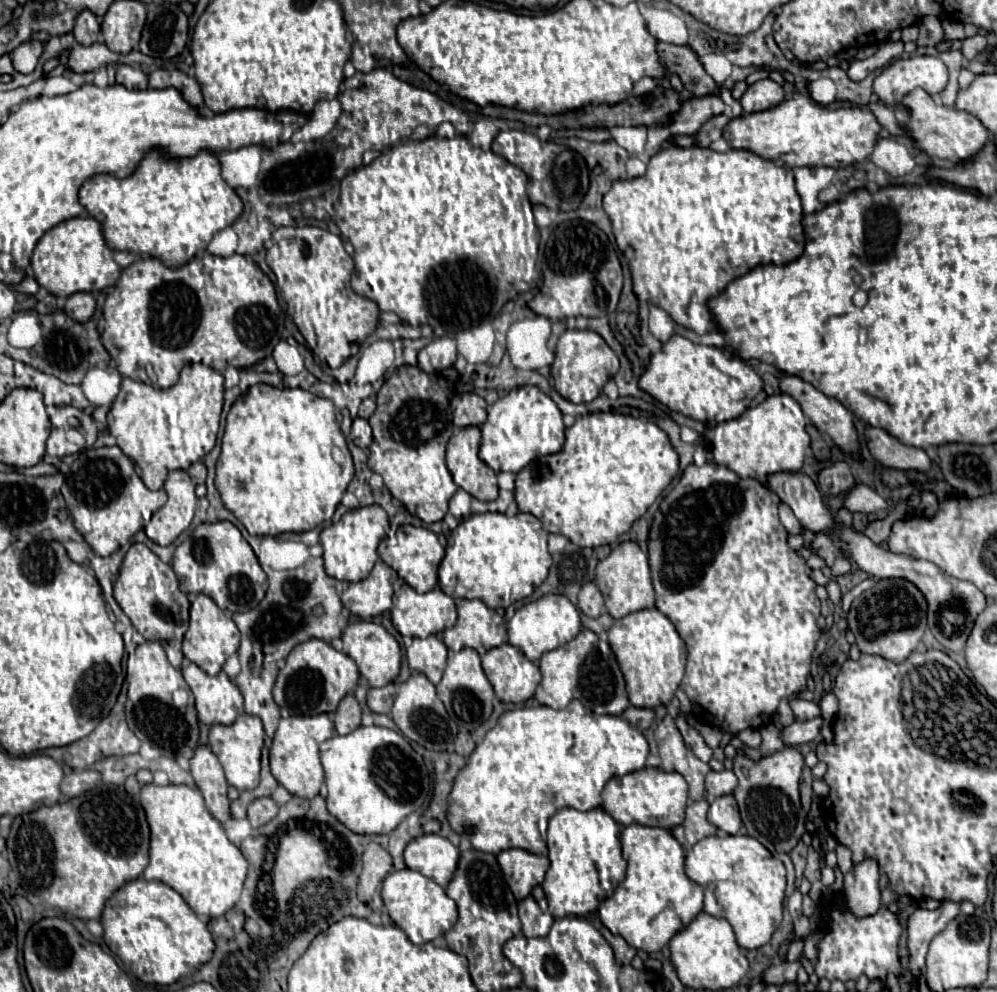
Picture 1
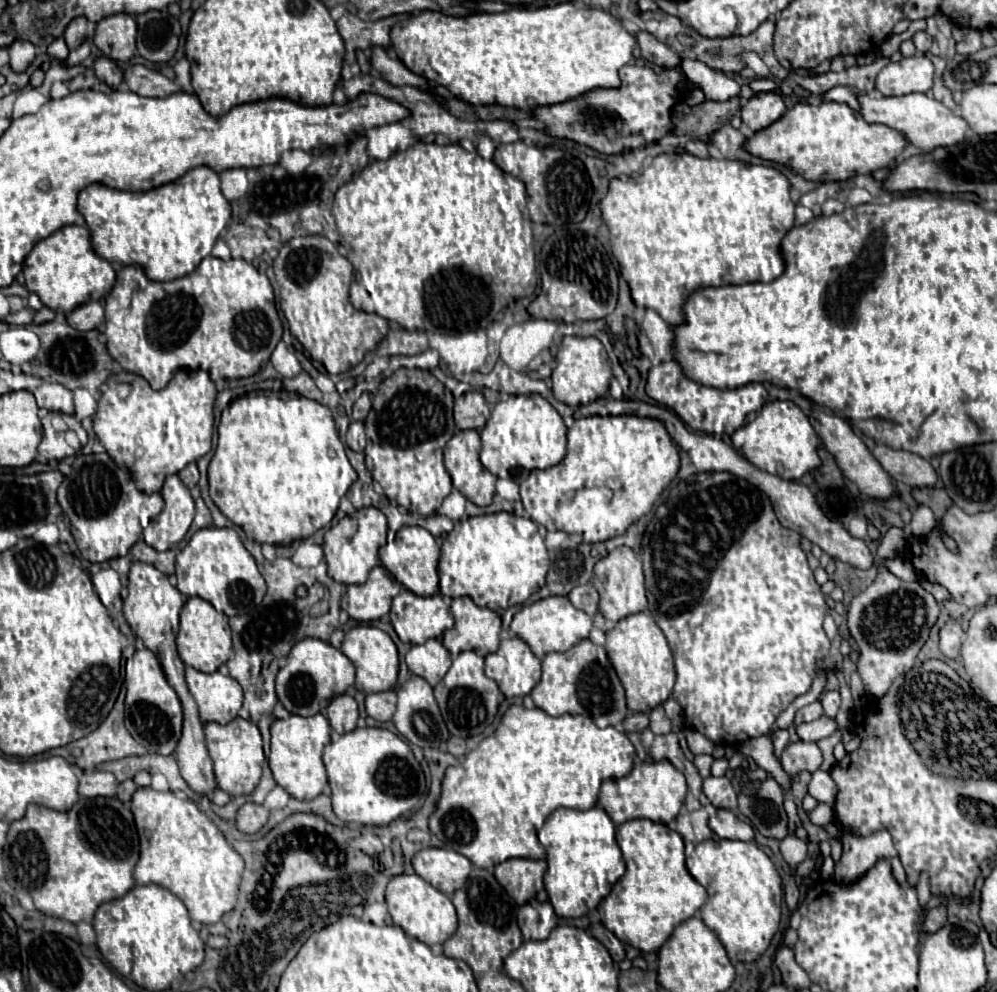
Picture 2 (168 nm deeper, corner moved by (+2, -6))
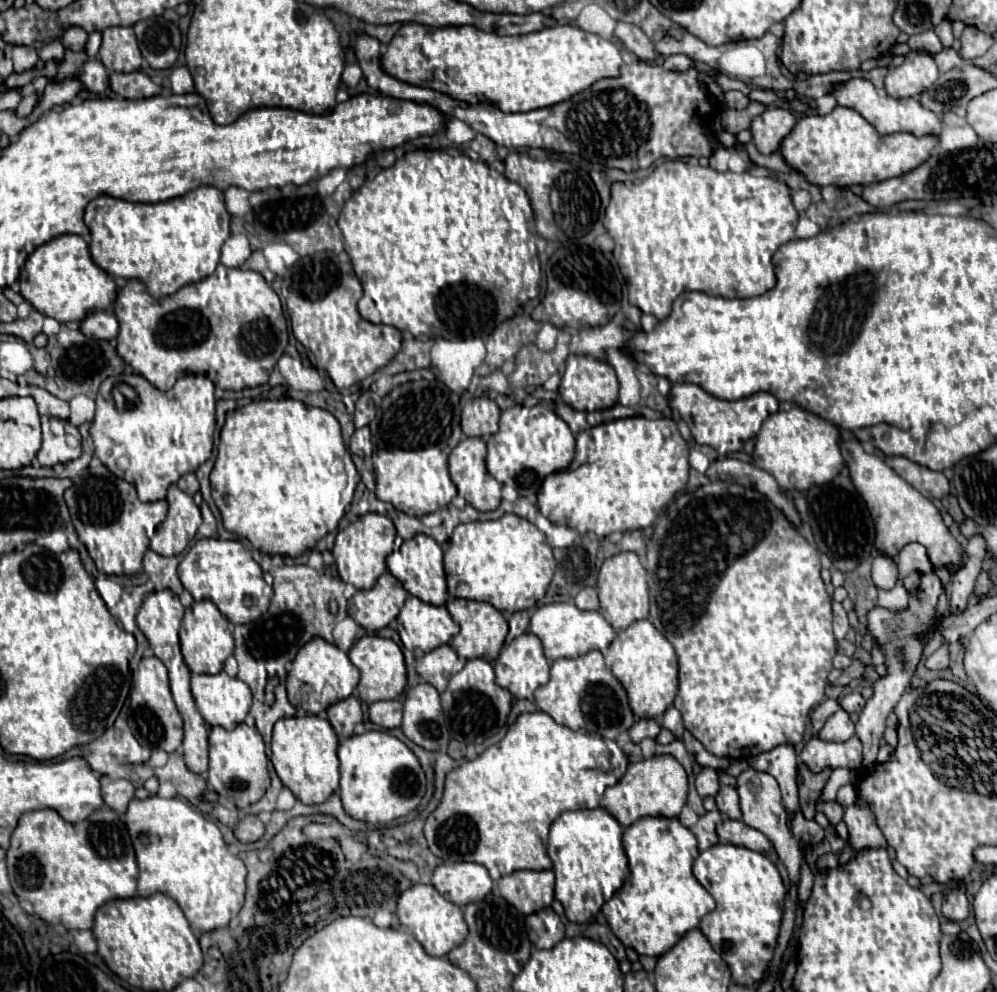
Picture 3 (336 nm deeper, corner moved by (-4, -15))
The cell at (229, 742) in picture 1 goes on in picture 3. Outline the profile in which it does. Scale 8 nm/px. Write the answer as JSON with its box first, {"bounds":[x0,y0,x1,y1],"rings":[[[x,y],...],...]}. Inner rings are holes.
{"bounds":[207,723,270,809],"rings":[[[241,723],[233,731],[225,731],[223,727],[213,727],[209,731],[207,783],[219,793],[221,799],[235,803],[239,809],[245,809],[251,803],[259,801],[265,795],[267,787],[270,787],[268,762],[265,743],[255,727],[247,727],[245,723]]]}

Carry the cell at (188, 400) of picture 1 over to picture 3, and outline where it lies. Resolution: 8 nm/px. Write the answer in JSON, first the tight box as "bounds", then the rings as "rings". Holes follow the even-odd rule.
{"bounds":[89,373,215,501],"rings":[[[121,373],[105,379],[95,397],[95,417],[89,427],[89,435],[95,445],[95,457],[119,479],[133,481],[141,501],[165,499],[167,487],[181,475],[195,471],[205,463],[213,449],[215,431],[215,385],[205,375],[183,375],[169,391],[155,389],[143,375]]]}

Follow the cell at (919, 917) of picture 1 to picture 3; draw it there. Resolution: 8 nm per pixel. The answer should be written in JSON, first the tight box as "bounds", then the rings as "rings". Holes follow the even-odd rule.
{"bounds":[943,891,969,921],"rings":[[[949,891],[943,899],[943,915],[951,921],[963,921],[969,915],[969,901],[963,891]]]}

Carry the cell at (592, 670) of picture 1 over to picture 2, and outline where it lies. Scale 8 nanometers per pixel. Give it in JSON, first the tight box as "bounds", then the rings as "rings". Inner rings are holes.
{"bounds":[531,640,627,728],"rings":[[[581,640],[567,652],[551,652],[543,658],[541,682],[531,692],[533,702],[549,716],[585,714],[595,720],[599,728],[615,726],[627,716],[625,690],[615,672],[605,672],[599,666],[597,646],[591,640]]]}

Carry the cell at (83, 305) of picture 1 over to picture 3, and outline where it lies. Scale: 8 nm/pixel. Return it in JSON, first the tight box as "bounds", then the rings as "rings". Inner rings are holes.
{"bounds":[81,311,119,339],"rings":[[[97,311],[81,321],[81,333],[89,339],[115,339],[119,333],[119,323],[113,311]]]}

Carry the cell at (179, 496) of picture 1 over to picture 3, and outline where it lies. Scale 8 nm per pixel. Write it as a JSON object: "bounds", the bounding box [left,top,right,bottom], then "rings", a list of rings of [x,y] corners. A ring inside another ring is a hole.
{"bounds":[149,485,201,557],"rings":[[[177,485],[169,487],[167,503],[167,519],[155,527],[153,535],[149,537],[149,548],[159,555],[173,557],[179,555],[195,537],[201,525],[201,511],[193,503],[193,497],[189,493],[183,493]]]}

